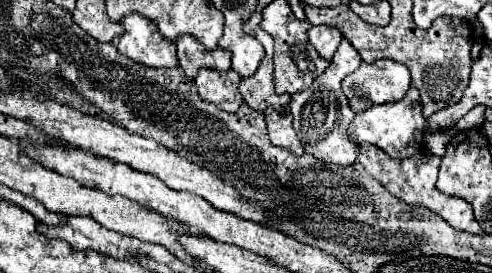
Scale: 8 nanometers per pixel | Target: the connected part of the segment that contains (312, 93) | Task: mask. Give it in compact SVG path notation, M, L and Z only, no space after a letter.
M346 40L338 46L334 52L330 66L320 74L310 88L298 92L290 100L290 110L294 116L294 130L298 132L298 138L304 140L304 148L308 154L314 154L322 162L334 162L334 164L352 164L358 154L358 144L348 138L348 126L354 118L354 112L348 106L348 98L344 96L340 82L344 76L348 76L352 70L356 70L362 64L362 58L358 58L358 52L354 46L350 46Z

